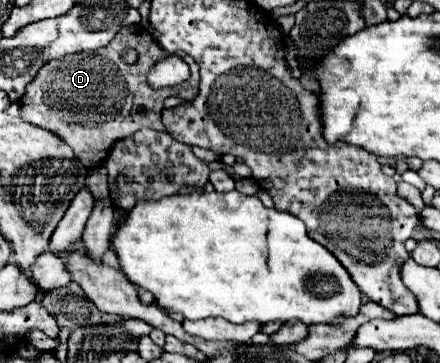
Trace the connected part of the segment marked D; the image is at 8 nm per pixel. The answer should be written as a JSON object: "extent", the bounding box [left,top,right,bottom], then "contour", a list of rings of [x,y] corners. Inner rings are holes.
{"extent":[21,26,165,168],"contour":[[[129,26],[127,30],[119,30],[115,38],[109,42],[109,46],[99,48],[95,52],[81,52],[77,56],[63,56],[57,60],[47,62],[35,76],[35,80],[27,86],[25,96],[21,98],[21,118],[25,122],[31,122],[35,126],[47,128],[61,136],[73,150],[79,162],[83,162],[87,168],[103,164],[107,158],[107,152],[117,140],[129,138],[141,128],[153,128],[163,130],[161,112],[163,112],[163,100],[157,96],[151,96],[151,86],[147,82],[149,70],[165,58],[165,52],[159,48],[159,44],[151,38],[151,34],[143,26]],[[125,50],[137,50],[139,58],[135,64],[127,66],[123,62]]]}

